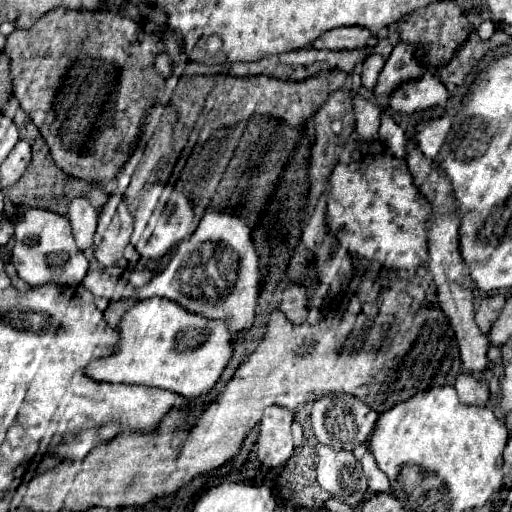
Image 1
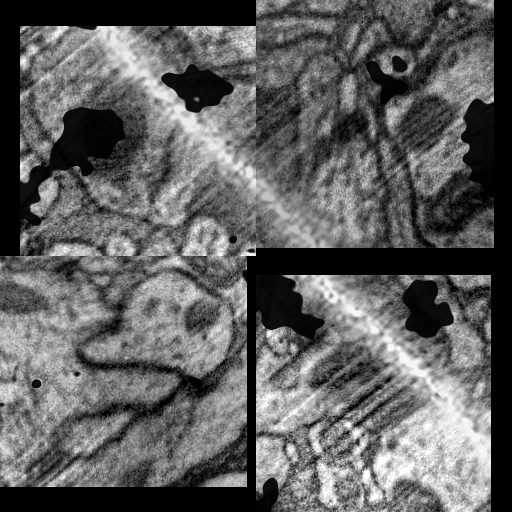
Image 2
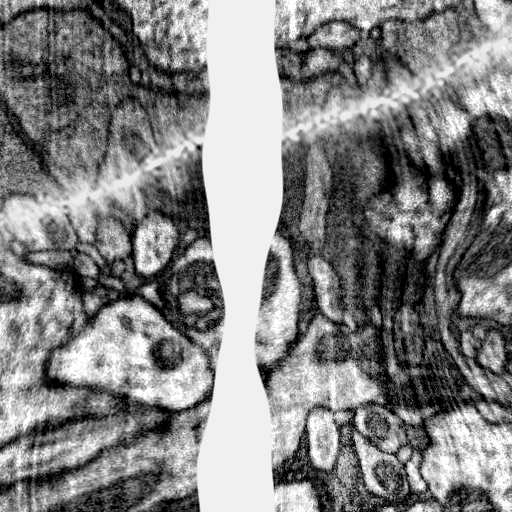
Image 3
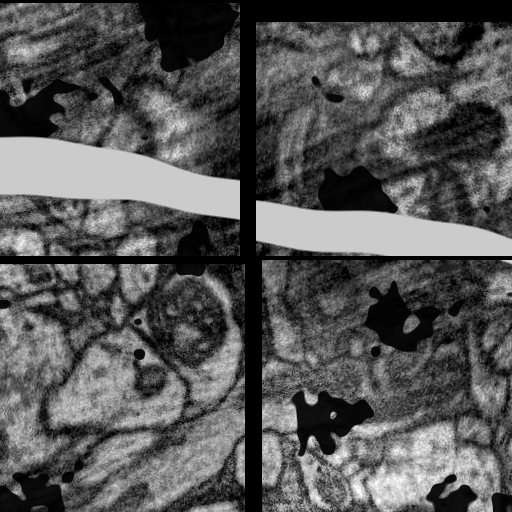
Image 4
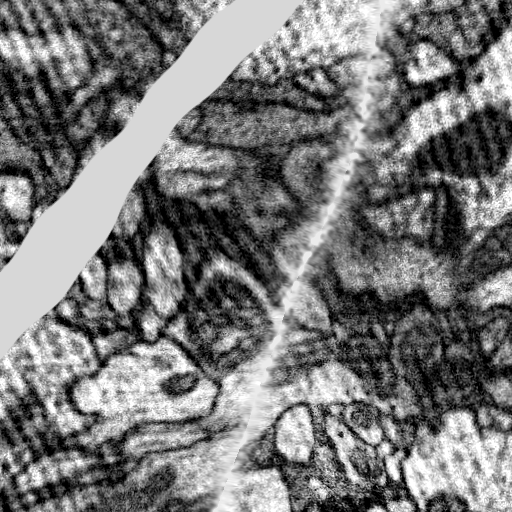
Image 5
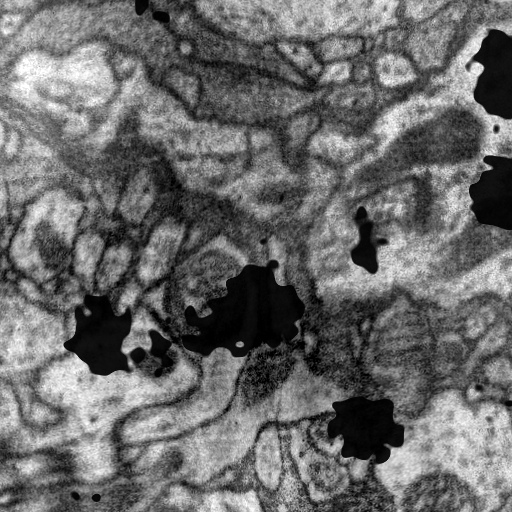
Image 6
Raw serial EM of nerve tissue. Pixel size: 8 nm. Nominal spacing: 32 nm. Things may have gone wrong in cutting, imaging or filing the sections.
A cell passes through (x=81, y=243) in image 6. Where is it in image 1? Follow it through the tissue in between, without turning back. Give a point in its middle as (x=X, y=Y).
(x=82, y=214)

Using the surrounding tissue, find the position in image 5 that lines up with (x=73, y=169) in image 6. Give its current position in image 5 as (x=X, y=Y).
(x=24, y=147)

